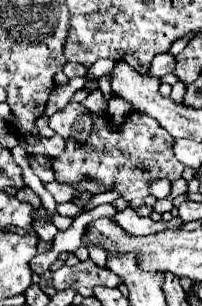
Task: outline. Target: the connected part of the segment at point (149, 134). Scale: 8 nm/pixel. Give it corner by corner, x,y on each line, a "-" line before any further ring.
135,111
131,113
123,125
113,125
107,117
89,113
93,121
93,129
85,143
81,141
67,141
65,151
53,159
53,171
55,181
73,185
77,189
77,197
73,199
75,205
83,207
87,205
95,195
87,193
87,189
81,189
77,183
81,181
93,181
97,185
103,185
107,191
119,191
125,201
129,201
131,209
137,209
145,205
145,197
149,193
149,185
157,179
169,179
175,181
183,173
183,165
173,155
173,137
159,127
157,121
151,117

